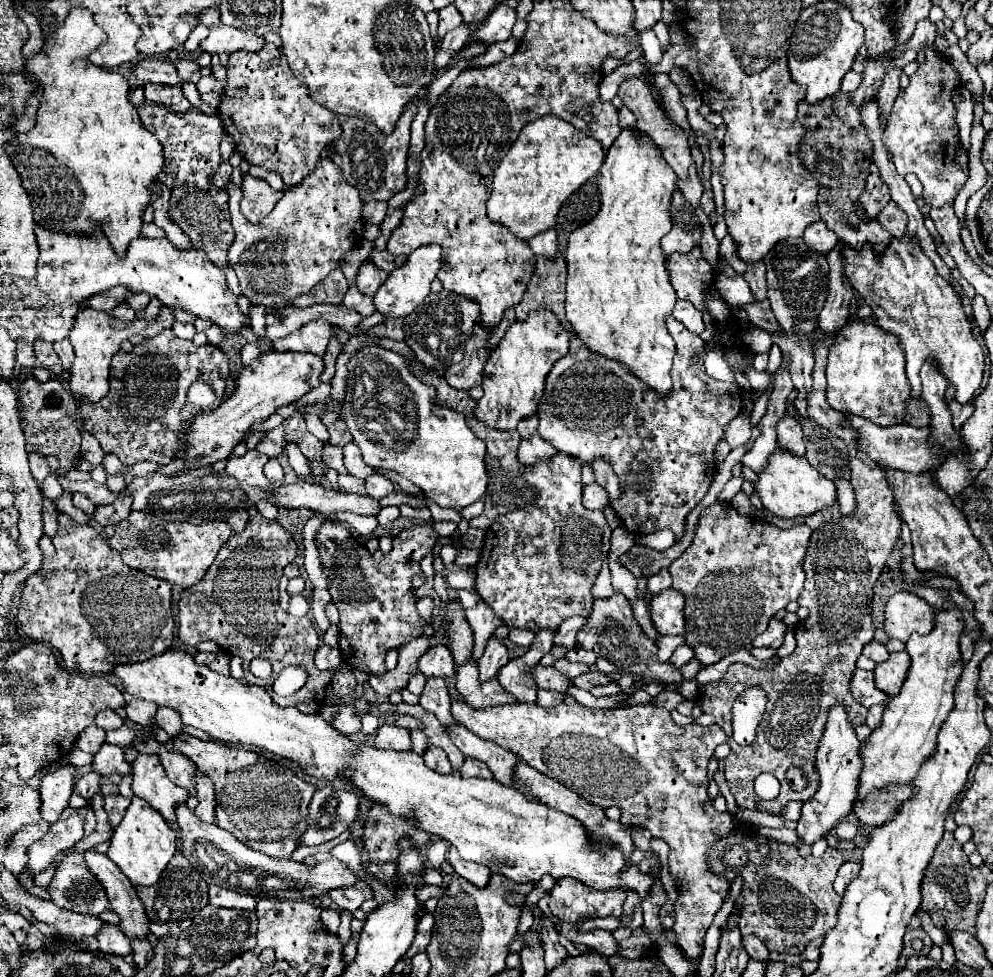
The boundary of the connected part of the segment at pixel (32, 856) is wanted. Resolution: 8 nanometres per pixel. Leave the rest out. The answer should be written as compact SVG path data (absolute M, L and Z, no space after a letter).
M71 816L65 822L57 822L49 826L49 832L27 848L29 876L33 878L41 870L45 870L59 852L71 848L81 838L83 838L83 818L81 816Z

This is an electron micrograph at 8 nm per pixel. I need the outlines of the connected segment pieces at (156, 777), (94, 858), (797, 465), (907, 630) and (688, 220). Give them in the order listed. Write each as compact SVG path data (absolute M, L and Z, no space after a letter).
M139 754L133 762L133 794L143 798L145 802L155 808L163 820L169 824L171 830L177 832L177 852L181 852L181 836L175 818L175 808L189 800L189 790L173 784L157 756L143 756Z
M93 848L85 852L85 864L89 872L103 886L111 910L119 916L119 926L129 940L147 938L151 934L149 920L145 916L145 908L141 900L137 900L135 888L125 880L125 874L105 856L95 852Z
M777 446L775 452L769 456L763 472L759 474L757 482L753 482L753 488L757 496L761 498L763 506L779 516L779 518L795 518L795 516L807 516L817 510L823 510L835 502L837 490L835 484L821 476L817 468L813 468L805 456L793 456L789 450Z
M899 592L887 600L885 632L891 638L907 642L913 632L927 634L935 626L933 608L911 592Z
M675 190L671 198L671 222L673 230L661 238L663 252L667 256L673 252L691 252L691 248L695 248L697 240L701 238L701 224L693 206L679 190Z

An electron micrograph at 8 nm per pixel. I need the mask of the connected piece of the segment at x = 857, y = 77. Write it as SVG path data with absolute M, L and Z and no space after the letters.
M849 70L849 72L845 74L843 82L841 82L841 90L843 90L843 92L855 92L855 90L859 88L859 84L861 84L861 74Z

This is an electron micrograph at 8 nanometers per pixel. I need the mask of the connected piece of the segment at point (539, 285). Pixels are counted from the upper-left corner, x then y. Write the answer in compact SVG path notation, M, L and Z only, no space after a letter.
M559 254L553 260L543 256L537 258L535 272L525 290L525 296L515 306L517 320L523 320L531 310L549 308L561 320L561 324L573 334L573 328L569 328L569 322L565 320L565 278L567 268L565 260Z

